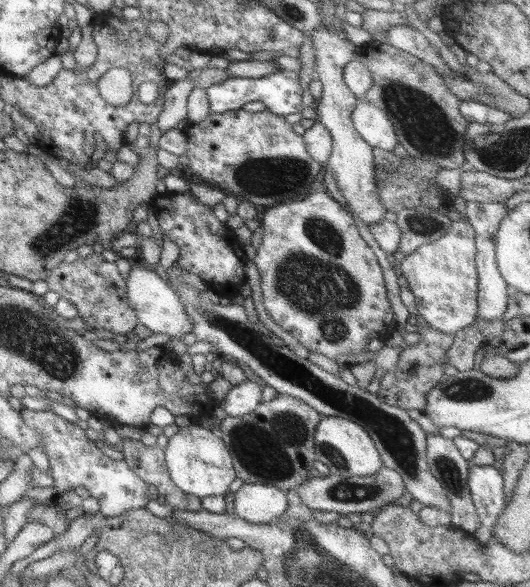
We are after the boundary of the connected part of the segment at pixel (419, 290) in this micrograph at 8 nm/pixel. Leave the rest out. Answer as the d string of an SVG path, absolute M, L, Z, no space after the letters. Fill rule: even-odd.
M467 220L453 221L447 232L401 260L404 279L414 294L418 315L430 324L430 332L452 334L472 326L477 319L478 278L475 264L475 231Z

